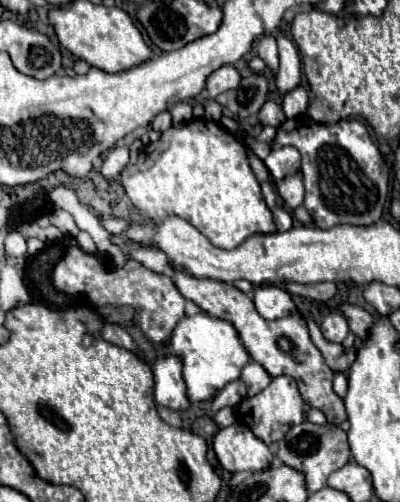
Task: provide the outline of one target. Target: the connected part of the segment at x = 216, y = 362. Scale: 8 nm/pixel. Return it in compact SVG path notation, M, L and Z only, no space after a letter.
M104 305L102 309L98 307L98 313L102 315L104 321L116 323L132 335L136 347L144 353L144 357L148 361L152 361L154 357L170 357L170 355L182 359L182 373L184 373L184 381L186 381L186 387L188 387L188 397L190 397L192 403L214 399L216 393L222 391L226 383L240 377L242 367L250 361L250 355L246 353L244 345L240 343L236 329L224 319L212 317L206 311L200 311L196 315L184 315L176 323L168 341L156 345L150 339L146 339L142 335L142 331L136 327L134 317L138 315L138 311L140 311L138 307L128 307L128 305L118 305L118 307L116 305Z

